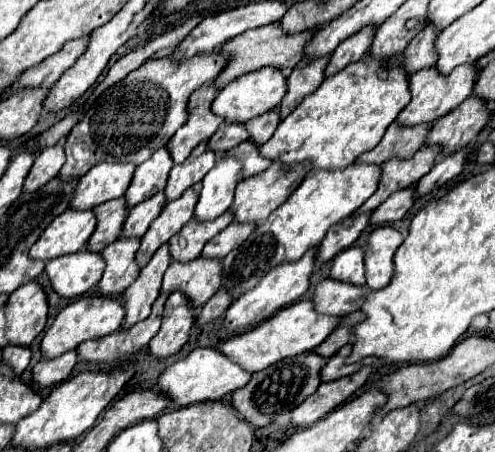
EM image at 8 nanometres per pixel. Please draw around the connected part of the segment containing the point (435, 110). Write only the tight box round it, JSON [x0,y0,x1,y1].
[397,64,479,126]

